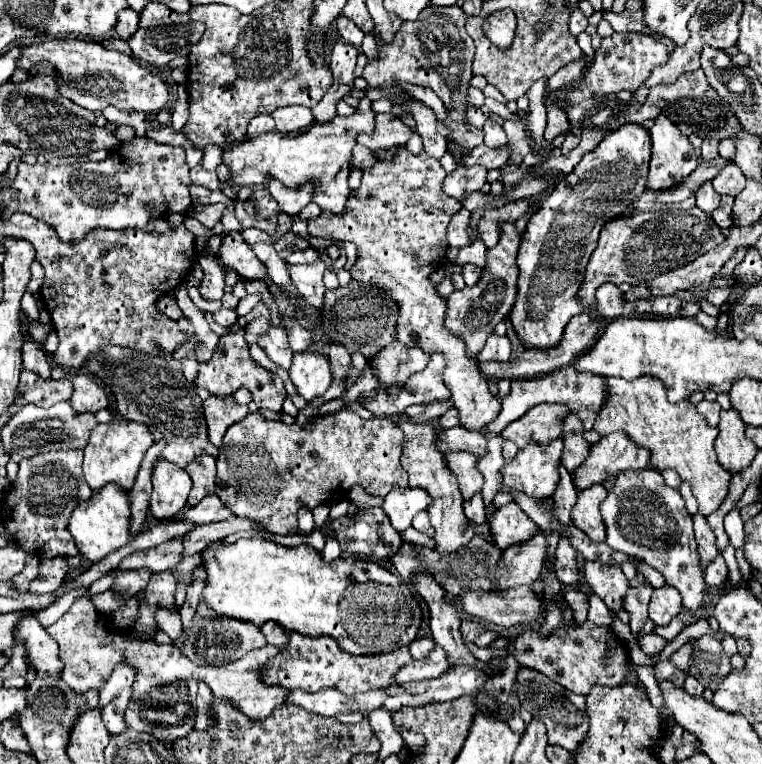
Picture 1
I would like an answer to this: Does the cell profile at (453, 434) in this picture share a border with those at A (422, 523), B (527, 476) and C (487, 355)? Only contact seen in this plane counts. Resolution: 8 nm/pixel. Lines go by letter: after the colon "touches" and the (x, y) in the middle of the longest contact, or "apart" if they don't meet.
A: apart
B: apart
C: apart

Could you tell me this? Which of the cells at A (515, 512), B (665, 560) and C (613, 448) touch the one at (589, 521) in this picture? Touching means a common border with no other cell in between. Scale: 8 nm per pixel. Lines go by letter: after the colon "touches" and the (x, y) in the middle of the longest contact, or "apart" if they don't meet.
A: apart
B: touches (601, 517)
C: touches (590, 486)

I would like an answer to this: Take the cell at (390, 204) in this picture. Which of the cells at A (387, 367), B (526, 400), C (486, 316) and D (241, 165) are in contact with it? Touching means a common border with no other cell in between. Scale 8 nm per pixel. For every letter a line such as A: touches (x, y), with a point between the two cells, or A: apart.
A: touches (412, 346)
B: touches (493, 421)
C: touches (454, 334)
D: touches (344, 208)

